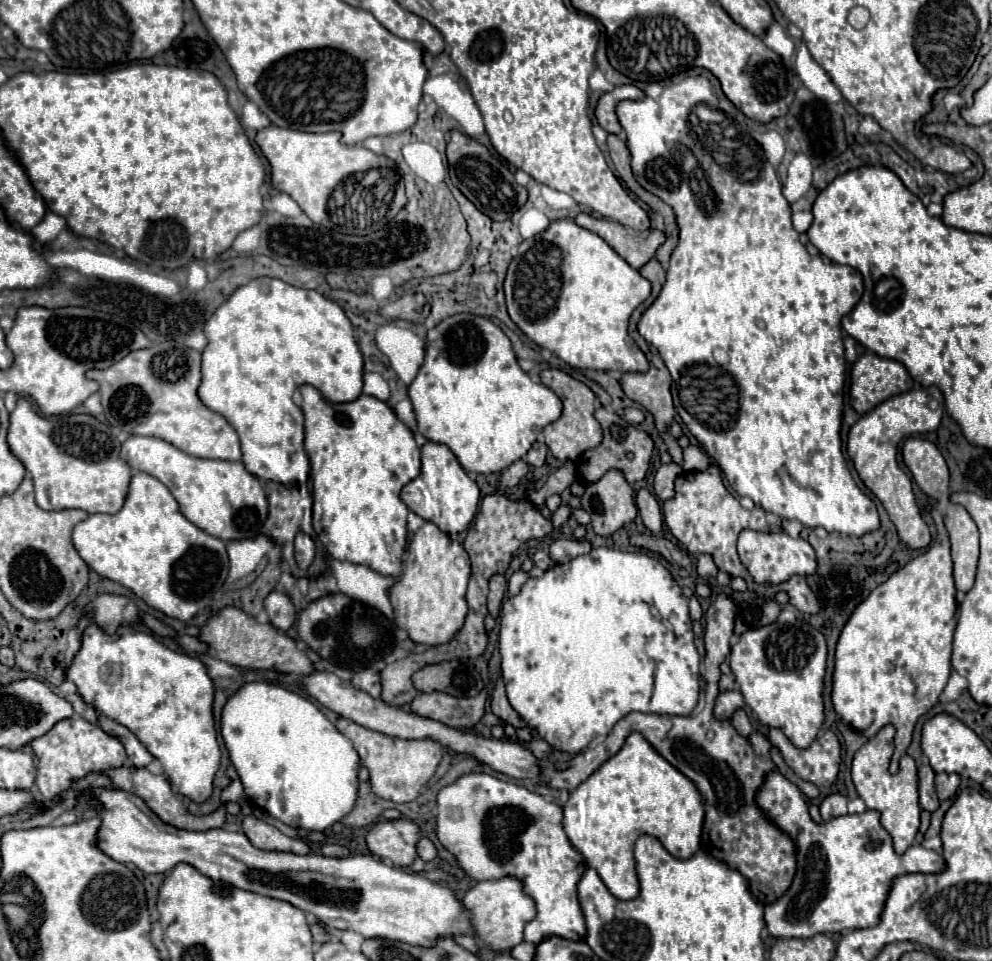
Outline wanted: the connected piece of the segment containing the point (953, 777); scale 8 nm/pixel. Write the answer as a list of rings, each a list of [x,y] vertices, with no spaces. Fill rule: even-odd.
[[[938,773],[936,775],[936,793],[938,793],[938,799],[944,801],[944,799],[954,797],[958,785],[960,785],[960,777],[956,773]]]

